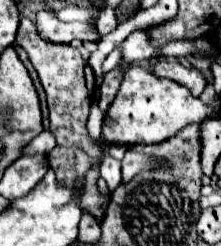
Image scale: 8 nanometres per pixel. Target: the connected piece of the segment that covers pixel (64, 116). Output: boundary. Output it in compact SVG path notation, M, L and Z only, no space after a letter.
M20 16L20 26L18 26L18 36L16 36L16 44L22 46L32 62L32 66L36 68L40 82L46 90L48 96L48 110L50 110L50 132L56 138L56 146L54 150L50 150L48 162L50 168L56 172L56 178L60 184L70 186L76 180L76 162L74 162L74 152L80 148L86 154L90 154L94 158L94 166L86 172L86 188L82 194L80 204L92 204L92 216L100 222L102 216L106 214L106 204L108 204L108 196L100 194L96 188L96 180L98 180L98 160L102 156L100 146L90 140L90 134L86 132L86 120L90 114L90 106L94 100L94 72L88 66L88 62L82 60L78 48L72 48L68 44L52 44L52 42L44 42L38 32L36 26L30 18Z

